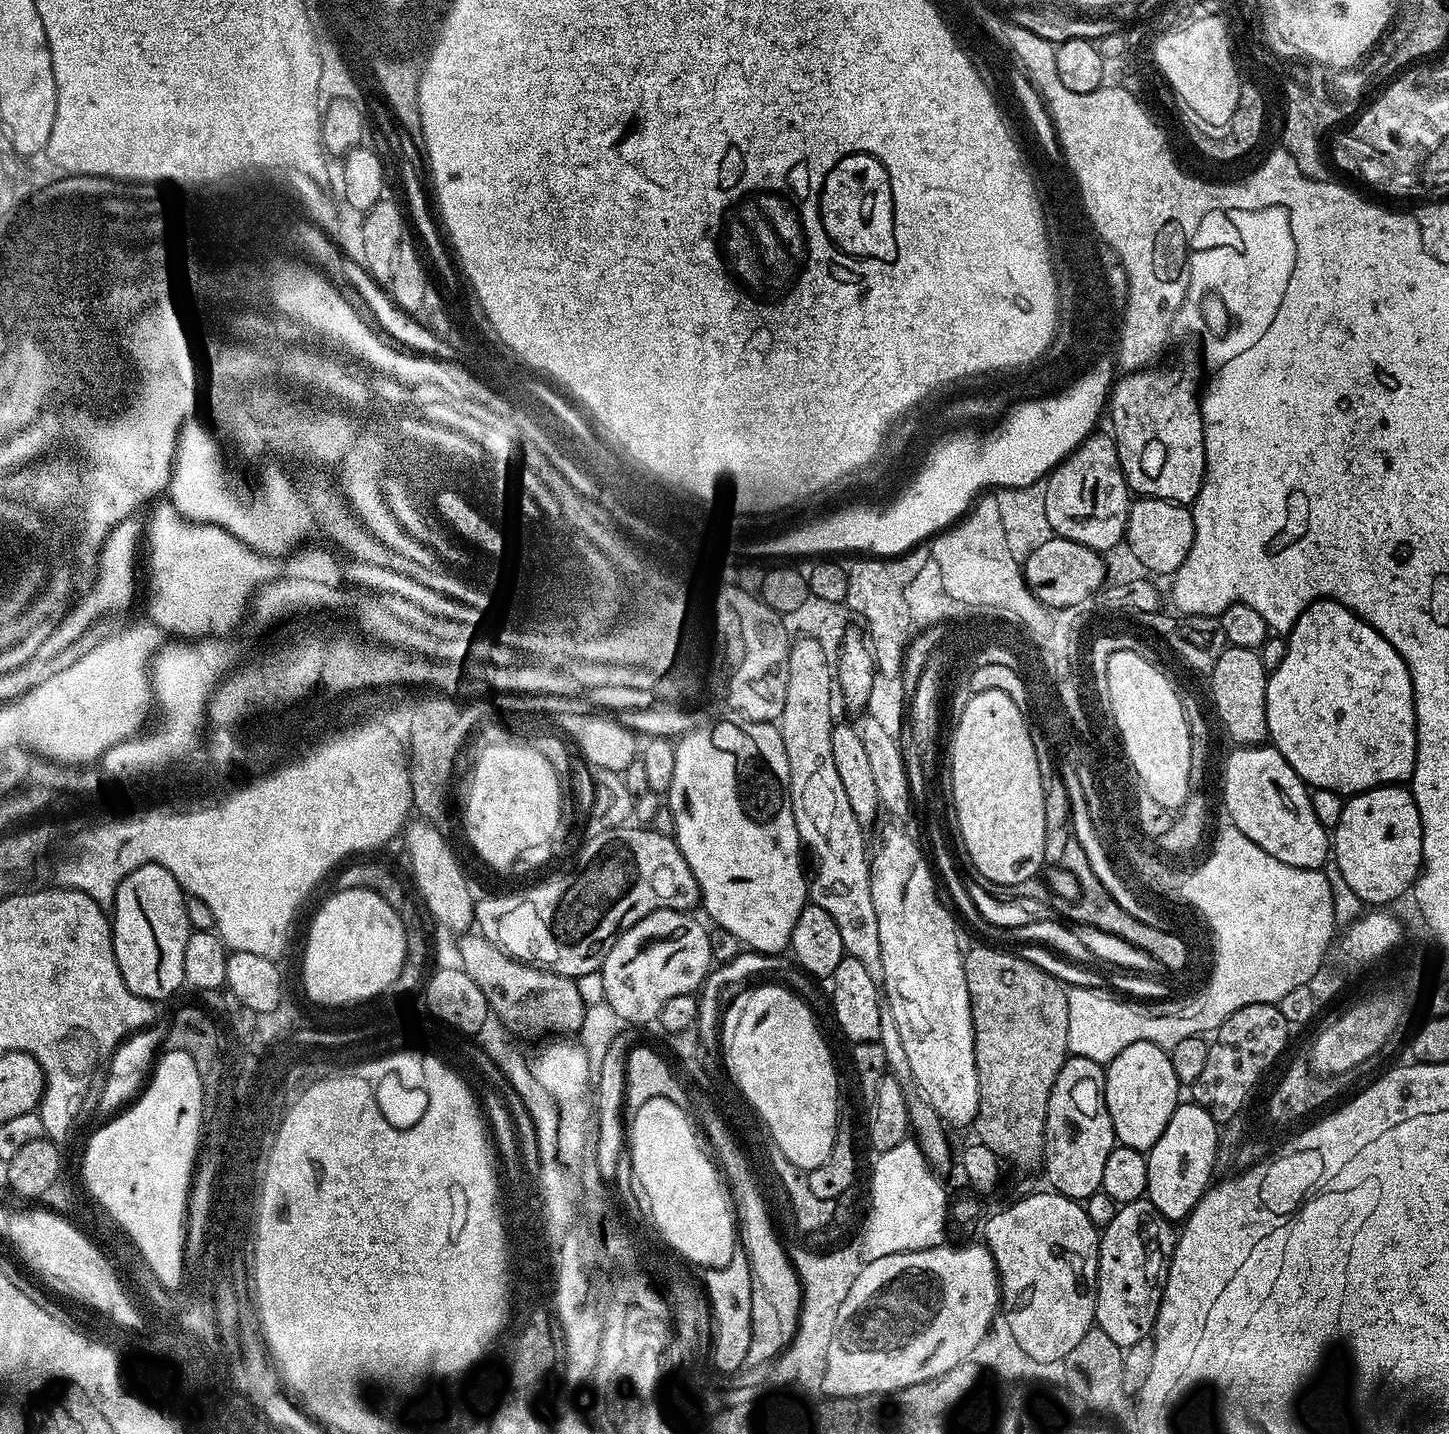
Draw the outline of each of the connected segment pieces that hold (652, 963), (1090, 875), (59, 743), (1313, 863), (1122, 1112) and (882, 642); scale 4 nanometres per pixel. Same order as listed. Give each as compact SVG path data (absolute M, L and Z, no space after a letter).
M659 908L654 914L646 914L642 922L634 922L630 930L626 930L614 942L610 954L606 954L604 967L600 974L604 979L604 999L614 1008L615 1013L620 1014L629 1025L652 1024L656 1015L670 1002L670 998L678 998L678 994L687 992L695 993L703 985L714 961L710 954L710 942L708 941L709 929L703 928L698 921L688 912L679 912L669 908Z
M1075 834L1065 841L1064 852L1058 858L1058 865L1069 871L1077 879L1078 890L1080 891L1076 898L1059 898L1055 901L1057 910L1061 912L1061 914L1059 913L1061 917L1069 916L1069 918L1064 918L1076 926L1085 924L1086 926L1094 926L1098 930L1106 930L1106 934L1114 934L1117 938L1130 942L1130 946L1138 946L1138 950L1146 950L1146 954L1150 954L1150 958L1157 960L1161 969L1168 971L1169 968L1172 972L1180 972L1187 966L1189 941L1180 935L1167 933L1166 930L1154 929L1154 927L1148 926L1144 922L1140 922L1138 918L1128 914L1110 896L1106 886L1099 881Z
M134 626L122 628L98 643L95 641L70 666L32 687L24 695L29 749L57 764L91 765L97 763L112 745L137 735L154 708L150 669L153 652L154 648L151 648L142 629Z
M1236 746L1231 749L1224 764L1224 808L1228 811L1231 827L1237 828L1250 842L1254 842L1266 854L1286 862L1295 868L1323 869L1330 860L1329 829L1314 818L1314 806L1309 785L1305 784L1296 771L1288 765L1286 758L1271 746Z
M1134 1042L1126 1046L1126 1050L1108 1061L1104 1074L1106 1110L1110 1110L1110 1122L1117 1141L1123 1147L1147 1153L1154 1142L1162 1138L1162 1130L1166 1130L1170 1114L1174 1114L1181 1099L1180 1092L1182 1086L1165 1049L1150 1042Z
M927 543L916 545L911 553L900 558L852 558L847 561L848 599L847 611L864 619L863 627L872 645L876 666L893 675L904 661L904 647L908 644L908 631L913 631L910 609L907 605L907 588L914 581L916 572L928 560L932 550Z

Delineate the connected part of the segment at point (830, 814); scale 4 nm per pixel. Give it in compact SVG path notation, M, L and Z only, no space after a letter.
M804 634L804 637L796 639L789 645L788 652L788 662L787 662L787 686L786 686L786 703L783 706L783 712L780 715L778 721L778 727L780 733L783 736L783 744L786 746L787 752L787 762L790 766L791 772L791 806L794 810L795 826L799 832L799 836L803 845L808 849L808 847L814 852L816 856L816 872L814 878L811 877L809 885L809 897L811 903L821 906L822 909L826 910L834 918L835 924L839 928L839 934L841 935L843 948L845 950L845 955L852 956L856 961L860 961L862 966L866 969L866 974L873 980L874 986L877 991L882 992L885 988L885 980L883 974L883 965L881 958L881 943L879 942L878 933L878 920L877 912L874 910L873 896L870 894L870 886L872 885L872 880L869 878L869 870L871 868L870 858L868 855L868 849L866 850L866 844L864 842L864 832L863 825L861 825L857 818L854 816L854 810L850 807L850 802L847 801L846 790L842 787L842 782L839 781L838 770L835 769L834 754L833 754L833 726L834 717L832 717L832 696L834 700L834 672L832 669L832 660L830 664L830 654L822 646L819 637Z

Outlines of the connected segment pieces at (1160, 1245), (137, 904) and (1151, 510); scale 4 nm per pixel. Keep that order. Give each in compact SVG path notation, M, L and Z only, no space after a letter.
M1146 1198L1121 1204L1114 1214L1114 1222L1100 1232L1100 1257L1096 1271L1096 1323L1122 1350L1152 1336L1156 1315L1164 1297L1164 1283L1168 1277L1168 1263L1172 1260L1174 1228Z
M143 864L126 874L116 891L110 919L114 958L126 986L130 986L134 994L161 1002L185 987L184 959L190 931L188 900L170 870L157 864Z
M1153 496L1133 499L1128 506L1124 540L1138 557L1138 561L1142 562L1145 573L1153 577L1171 577L1178 570L1178 566L1186 562L1186 554L1190 554L1190 546L1194 542L1192 509L1182 504L1175 504L1173 500L1163 500Z

